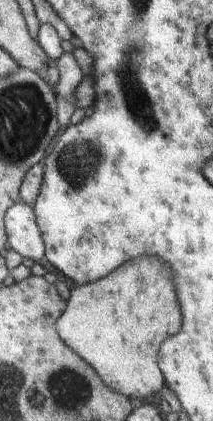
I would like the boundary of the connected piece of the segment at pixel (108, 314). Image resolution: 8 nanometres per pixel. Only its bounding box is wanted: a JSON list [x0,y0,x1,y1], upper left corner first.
[58,257,181,403]

